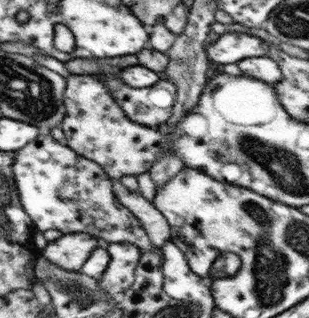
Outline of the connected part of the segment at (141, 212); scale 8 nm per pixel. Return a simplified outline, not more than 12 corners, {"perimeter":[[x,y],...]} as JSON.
{"perimeter":[[119,180],[113,196],[142,222],[156,247],[170,238],[170,224],[152,202]]}

